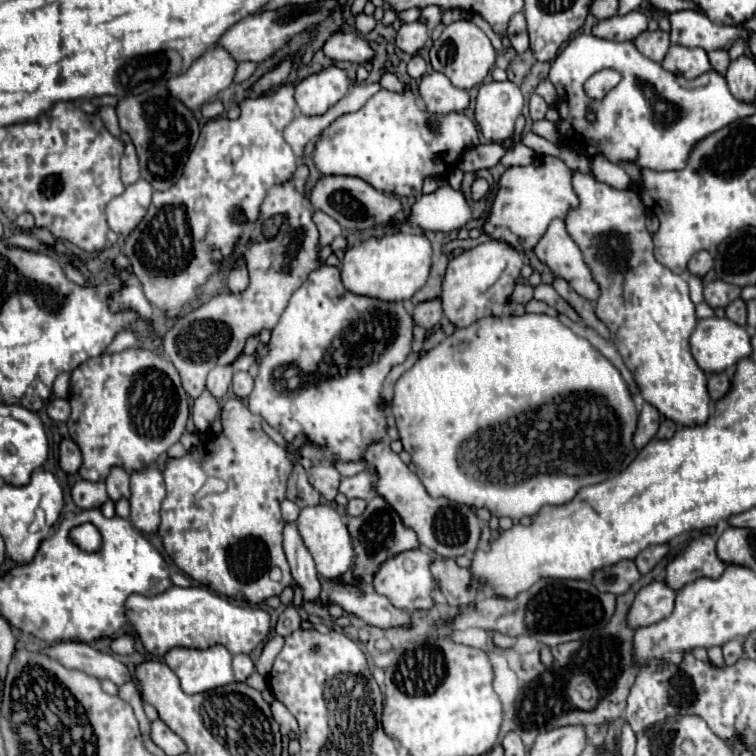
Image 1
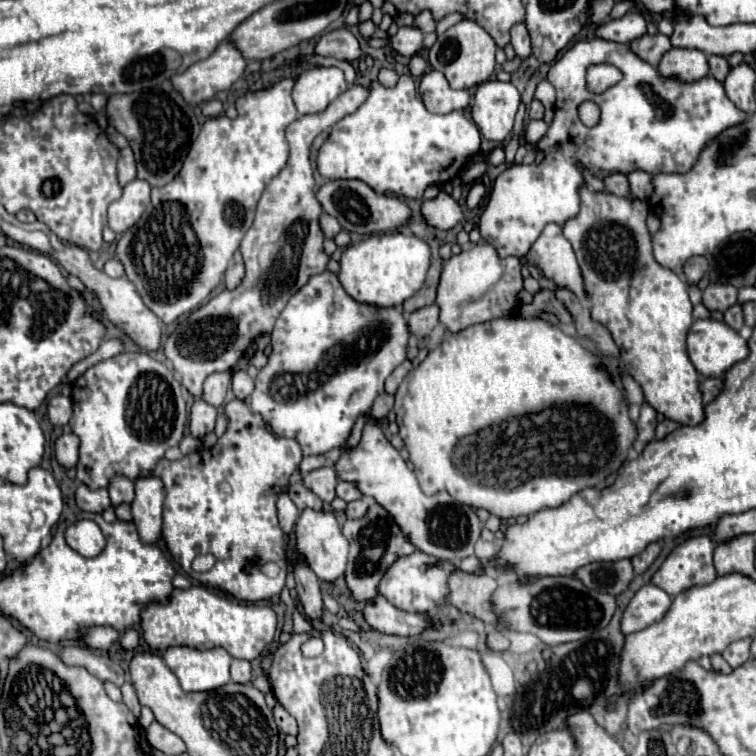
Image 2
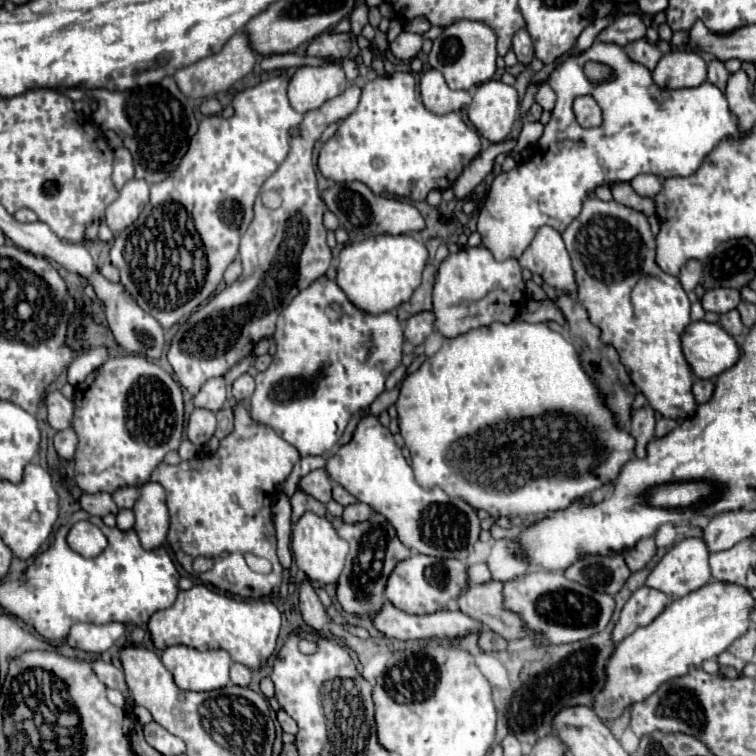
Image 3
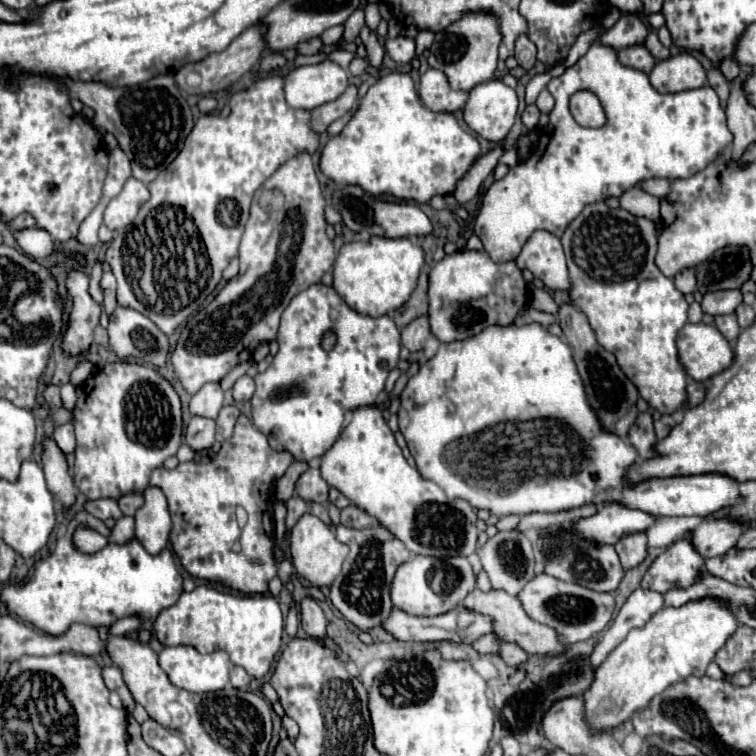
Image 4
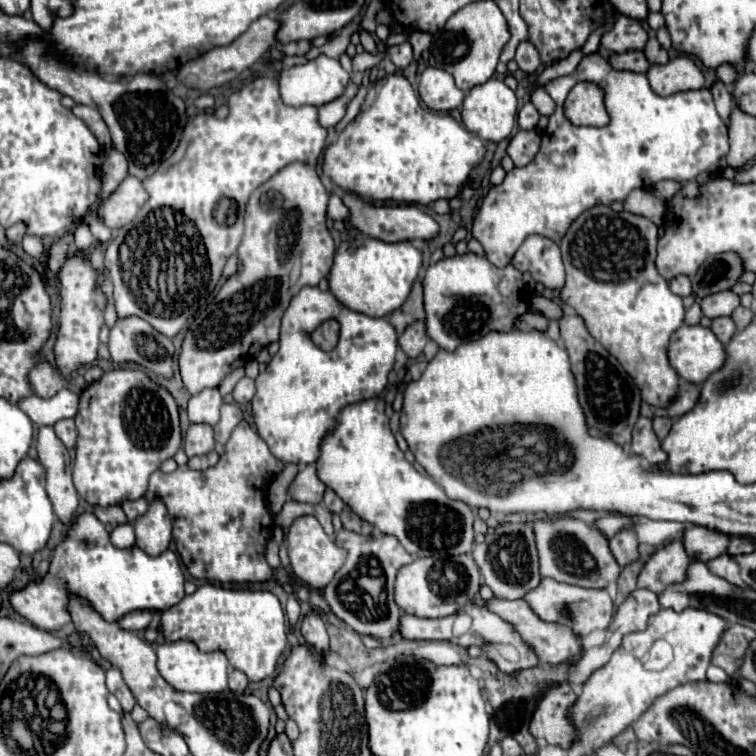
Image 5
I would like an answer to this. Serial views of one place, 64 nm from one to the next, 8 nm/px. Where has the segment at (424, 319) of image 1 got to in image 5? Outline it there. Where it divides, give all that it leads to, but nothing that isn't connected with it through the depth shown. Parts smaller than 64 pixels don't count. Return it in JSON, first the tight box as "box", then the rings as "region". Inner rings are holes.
{"box":[398,320,428,358],"region":[[[422,320],[410,324],[398,338],[398,344],[400,348],[410,356],[410,358],[416,358],[422,354],[426,342],[428,342],[428,334],[426,334],[426,324]]]}

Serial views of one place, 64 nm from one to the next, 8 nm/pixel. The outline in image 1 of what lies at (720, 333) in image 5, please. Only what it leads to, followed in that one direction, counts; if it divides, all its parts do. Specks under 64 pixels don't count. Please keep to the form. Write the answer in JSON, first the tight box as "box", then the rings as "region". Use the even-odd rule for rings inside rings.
{"box":[726,298,746,324],"region":[[[736,298],[728,308],[726,308],[726,316],[730,320],[734,320],[736,324],[746,324],[746,302],[742,298]]]}

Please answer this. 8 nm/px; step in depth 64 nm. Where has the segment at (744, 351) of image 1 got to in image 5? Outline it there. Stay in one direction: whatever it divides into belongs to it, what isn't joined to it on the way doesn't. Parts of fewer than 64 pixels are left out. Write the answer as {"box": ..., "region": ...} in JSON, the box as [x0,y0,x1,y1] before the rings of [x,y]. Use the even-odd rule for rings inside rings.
{"box":[670,324,724,382],"region":[[[684,324],[672,334],[670,364],[688,382],[704,382],[724,364],[724,356],[724,344],[710,328]]]}

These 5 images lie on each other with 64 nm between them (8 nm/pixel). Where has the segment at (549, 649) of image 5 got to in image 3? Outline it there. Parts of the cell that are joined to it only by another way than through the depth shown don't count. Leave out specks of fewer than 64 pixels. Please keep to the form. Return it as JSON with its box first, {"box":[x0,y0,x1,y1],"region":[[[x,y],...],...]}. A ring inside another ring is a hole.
{"box":[458,580,528,640],"region":[[[490,580],[486,584],[472,584],[468,586],[460,596],[458,596],[458,608],[472,616],[474,620],[480,620],[482,624],[486,624],[490,630],[498,632],[500,636],[504,636],[506,640],[516,640],[516,638],[522,638],[528,634],[528,630],[522,628],[522,620],[518,614],[502,608],[502,582],[496,582],[496,580]]]}

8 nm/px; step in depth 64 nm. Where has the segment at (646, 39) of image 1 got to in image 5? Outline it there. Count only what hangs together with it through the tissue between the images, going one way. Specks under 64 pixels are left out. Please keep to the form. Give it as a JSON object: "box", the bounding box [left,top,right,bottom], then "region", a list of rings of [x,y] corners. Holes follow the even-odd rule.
{"box":[610,50,650,72],"region":[[[642,50],[636,52],[622,52],[622,54],[610,54],[610,64],[616,70],[632,70],[632,72],[648,72],[650,64]]]}

